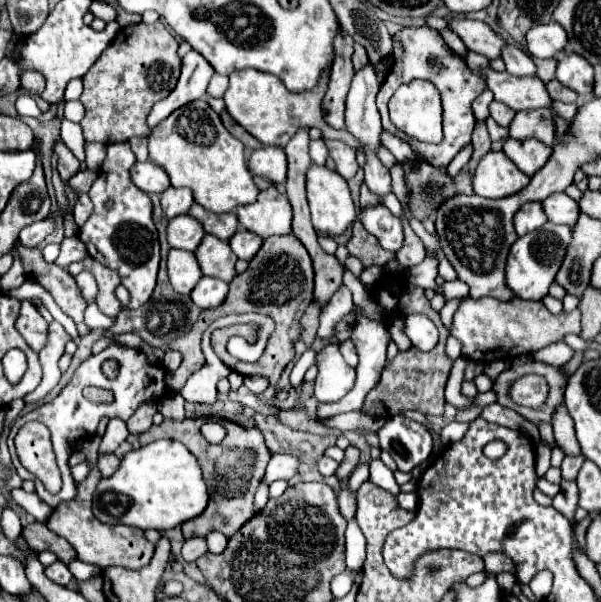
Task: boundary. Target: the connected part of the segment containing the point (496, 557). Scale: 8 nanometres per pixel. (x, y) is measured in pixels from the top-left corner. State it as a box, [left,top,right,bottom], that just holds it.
[482,552,516,576]

